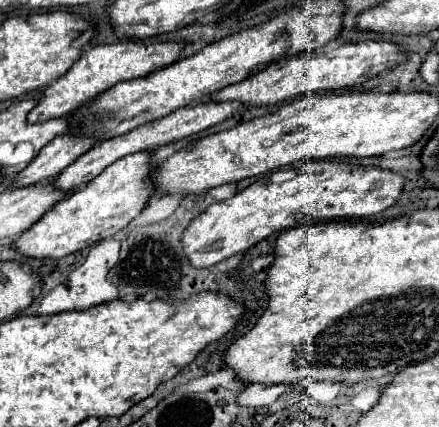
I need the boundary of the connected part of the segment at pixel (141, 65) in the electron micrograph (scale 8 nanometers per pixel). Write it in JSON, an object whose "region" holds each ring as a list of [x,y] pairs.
{"region":[[[120,41],[110,45],[94,45],[88,51],[80,55],[80,59],[54,83],[50,83],[38,105],[28,113],[28,123],[42,123],[56,117],[66,117],[70,111],[80,107],[82,103],[94,99],[96,95],[104,93],[106,89],[114,87],[120,81],[130,81],[136,77],[144,77],[160,67],[166,67],[178,59],[178,53],[182,51],[182,43],[176,41],[164,41],[164,43],[142,43],[142,41]]]}

